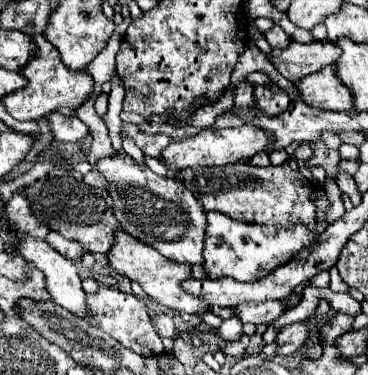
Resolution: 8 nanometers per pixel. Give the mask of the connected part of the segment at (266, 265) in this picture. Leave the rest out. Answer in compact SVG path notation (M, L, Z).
M319 189L319 211L317 211L317 225L313 229L305 225L295 225L293 229L281 229L281 231L257 231L255 225L245 225L237 219L225 217L223 213L209 211L207 213L207 227L205 227L205 273L209 279L219 277L231 277L237 281L257 281L263 279L273 269L289 263L299 251L307 249L315 239L325 231L327 227L327 209L329 199L325 189Z

